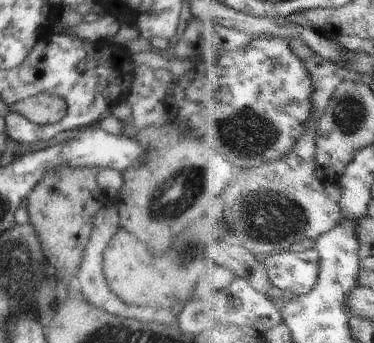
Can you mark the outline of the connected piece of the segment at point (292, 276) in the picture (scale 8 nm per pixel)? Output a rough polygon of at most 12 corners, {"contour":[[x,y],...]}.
{"contour":[[286,250],[263,258],[277,289],[307,295],[323,254]]}

